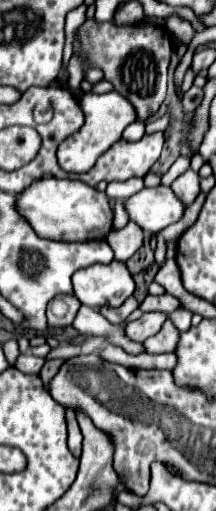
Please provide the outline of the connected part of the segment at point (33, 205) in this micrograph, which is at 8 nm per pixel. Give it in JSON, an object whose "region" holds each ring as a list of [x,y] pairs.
{"region":[[[44,179],[18,195],[18,209],[28,219],[32,229],[44,239],[52,241],[106,241],[112,231],[114,211],[110,207],[110,199],[104,191],[90,187],[82,181],[70,179]]]}

